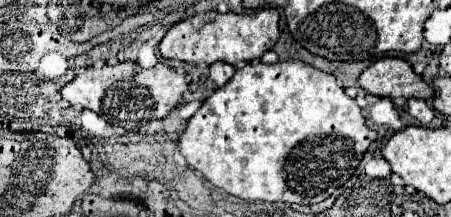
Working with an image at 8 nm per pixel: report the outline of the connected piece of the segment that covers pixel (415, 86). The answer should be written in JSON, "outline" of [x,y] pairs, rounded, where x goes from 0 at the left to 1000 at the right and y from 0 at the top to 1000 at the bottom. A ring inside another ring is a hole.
{"outline":[[[851,263],[825,290],[798,346],[798,401],[834,447],[922,447],[953,456],[962,447],[962,410],[914,327],[909,290],[882,263]]]}

